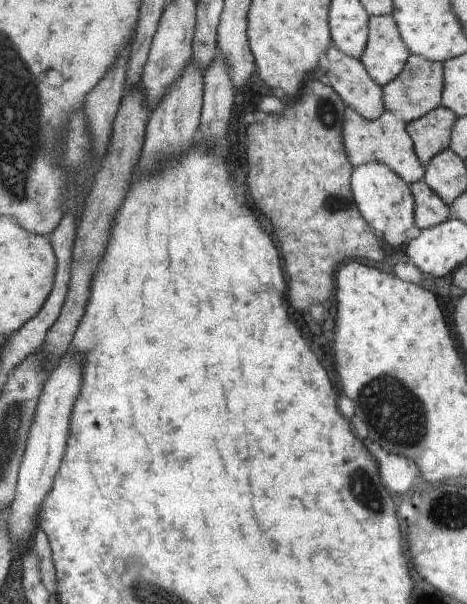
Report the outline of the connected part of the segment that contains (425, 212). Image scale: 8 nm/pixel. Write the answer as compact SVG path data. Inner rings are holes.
M424 179L410 185L415 200L415 225L421 230L441 225L450 218L447 205L427 184Z

